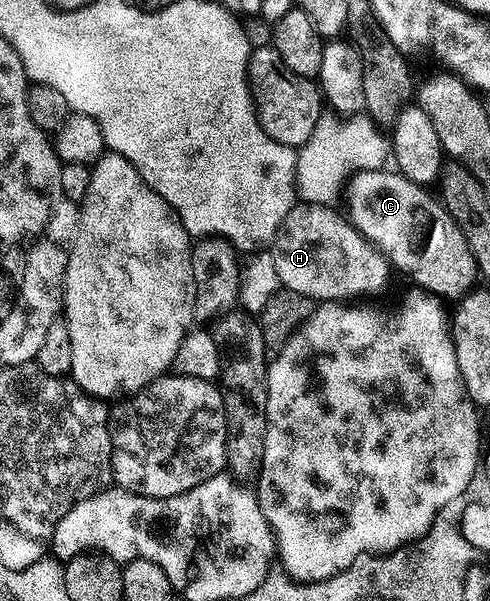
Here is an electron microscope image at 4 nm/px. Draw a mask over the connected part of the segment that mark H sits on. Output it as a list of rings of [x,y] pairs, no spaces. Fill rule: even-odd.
[[[296,203],[278,228],[278,235],[272,242],[272,254],[281,288],[308,296],[315,303],[350,303],[356,299],[353,297],[370,297],[389,283],[392,274],[392,266],[381,251],[361,237],[349,220],[338,215],[330,205]]]

